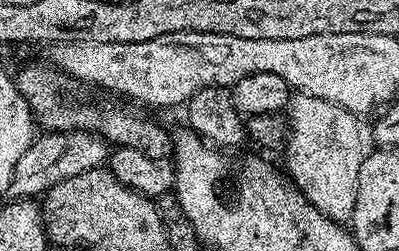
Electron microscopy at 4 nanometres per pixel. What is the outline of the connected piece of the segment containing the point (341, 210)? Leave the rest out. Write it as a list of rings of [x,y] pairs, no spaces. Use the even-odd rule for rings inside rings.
[[[296,95],[289,104],[289,135],[285,145],[287,152],[286,175],[290,183],[298,188],[299,193],[308,200],[321,214],[346,225],[353,214],[353,206],[357,202],[357,178],[361,174],[361,162],[365,155],[363,148],[363,132],[359,129],[360,117],[356,113],[345,110],[333,102],[325,102],[316,96]]]

